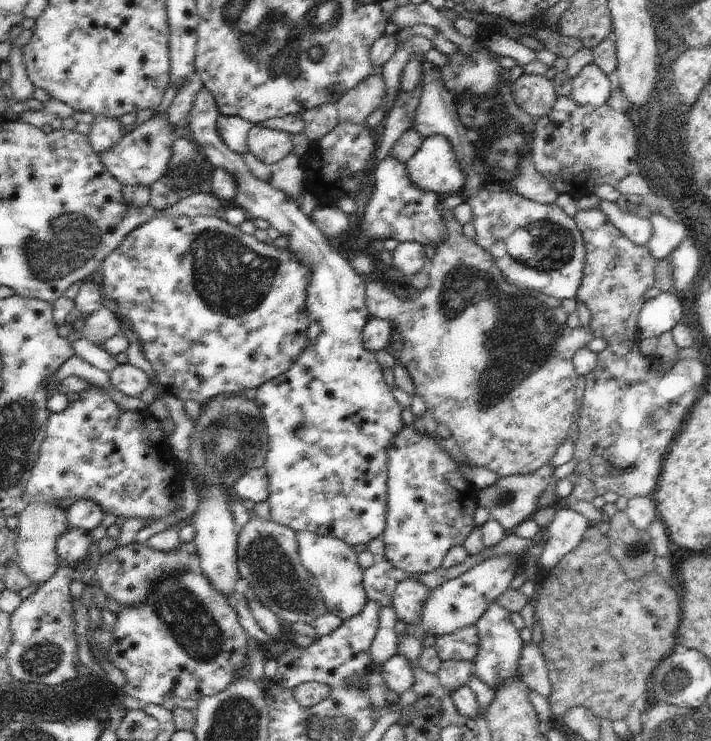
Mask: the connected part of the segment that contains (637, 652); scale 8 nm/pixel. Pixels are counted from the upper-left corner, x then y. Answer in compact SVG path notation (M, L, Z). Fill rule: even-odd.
M585 528L583 536L581 536L581 542L567 556L563 556L555 564L555 568L549 570L549 574L543 574L543 578L539 578L539 582L541 582L541 590L539 590L539 598L537 598L537 604L535 604L535 620L541 624L541 636L543 636L541 654L547 662L547 678L549 678L549 684L551 684L551 692L547 696L547 702L549 702L549 712L551 712L553 720L561 720L563 714L567 710L575 708L575 706L581 706L581 708L589 710L595 718L611 722L611 724L617 722L617 720L625 720L627 714L633 710L633 702L645 696L655 664L661 658L665 658L669 652L677 650L675 648L675 632L677 632L677 626L679 626L679 620L681 620L681 608L679 608L677 592L667 584L667 580L659 572L645 572L641 578L635 578L635 580L625 578L623 568L609 554L607 534L599 532L599 528Z

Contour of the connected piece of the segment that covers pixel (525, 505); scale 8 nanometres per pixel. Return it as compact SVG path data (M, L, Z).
M549 460L543 468L539 468L537 472L533 472L529 476L507 476L507 478L499 478L493 486L485 488L483 492L477 492L479 494L477 496L477 506L485 506L491 512L489 518L495 520L503 528L503 532L513 532L523 520L531 518L539 510L537 498L553 482L553 472L555 472L555 466Z

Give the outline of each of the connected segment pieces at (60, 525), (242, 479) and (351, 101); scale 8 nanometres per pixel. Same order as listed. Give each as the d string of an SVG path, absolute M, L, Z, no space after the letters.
M27 504L25 512L19 516L19 542L17 542L17 556L19 556L19 568L27 578L29 588L39 588L51 582L55 570L57 570L57 554L55 544L61 534L65 534L65 510L59 510L57 504Z
M263 466L259 468L249 468L245 474L241 474L233 486L229 488L237 498L241 500L253 500L257 502L267 502L269 498L269 482L267 482L267 472Z
M375 72L367 78L363 78L357 86L347 90L337 102L335 108L339 112L337 124L343 120L353 120L359 124L367 124L365 118L369 118L371 112L383 110L383 100L387 94L387 86L383 80L383 74Z

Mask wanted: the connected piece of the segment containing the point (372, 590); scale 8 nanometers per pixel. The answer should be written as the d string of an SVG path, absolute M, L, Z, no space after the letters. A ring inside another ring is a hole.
M381 560L381 562L375 562L369 568L365 568L361 586L363 586L367 600L389 602L395 586L397 586L397 578L395 578L395 570L393 570L391 562Z

